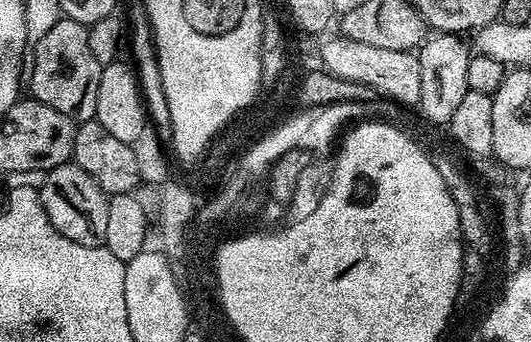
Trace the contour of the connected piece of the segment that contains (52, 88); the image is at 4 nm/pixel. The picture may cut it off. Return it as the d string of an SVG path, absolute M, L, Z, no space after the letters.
M62 16L53 24L40 42L32 47L34 63L28 66L29 93L38 102L48 104L48 108L56 108L56 112L64 112L64 116L79 123L91 121L96 112L96 92L100 89L100 72L103 63L92 56L92 48L88 48L88 27L82 22Z

